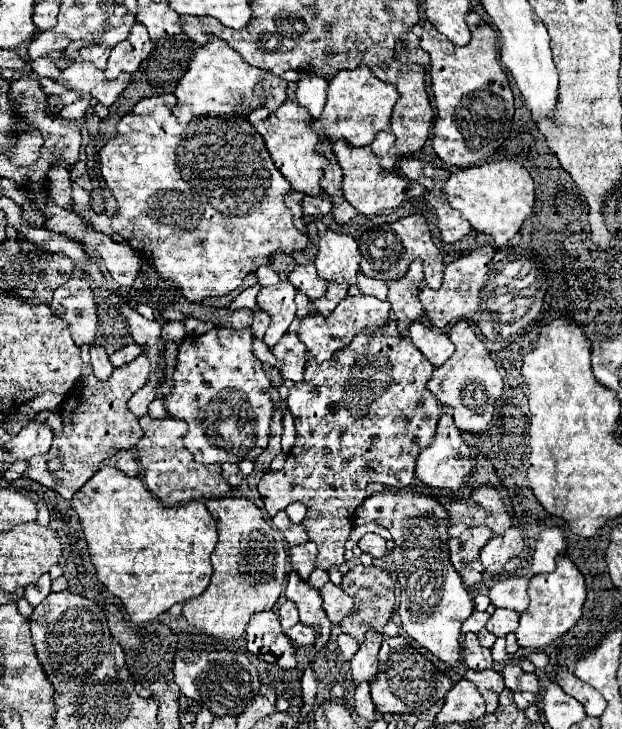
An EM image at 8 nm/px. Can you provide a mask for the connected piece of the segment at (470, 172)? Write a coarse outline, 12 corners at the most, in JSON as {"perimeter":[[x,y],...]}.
{"perimeter":[[504,160],[456,170],[442,190],[498,248],[519,232],[534,181]]}

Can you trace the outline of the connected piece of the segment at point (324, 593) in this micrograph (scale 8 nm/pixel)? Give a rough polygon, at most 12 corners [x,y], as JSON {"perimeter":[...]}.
{"perimeter":[[332,582],[318,592],[330,622],[340,624],[352,598]]}

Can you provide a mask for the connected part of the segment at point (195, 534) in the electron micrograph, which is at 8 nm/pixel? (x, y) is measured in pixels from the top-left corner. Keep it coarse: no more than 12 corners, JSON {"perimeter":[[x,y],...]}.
{"perimeter":[[112,466],[72,498],[134,624],[212,576],[204,502],[164,506]]}

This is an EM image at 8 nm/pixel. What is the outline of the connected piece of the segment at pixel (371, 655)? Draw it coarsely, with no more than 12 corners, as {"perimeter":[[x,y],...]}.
{"perimeter":[[366,632],[352,656],[354,682],[370,682],[378,672],[382,634]]}

